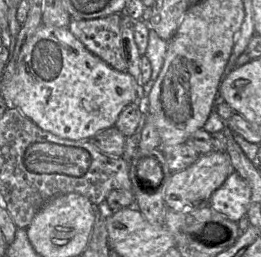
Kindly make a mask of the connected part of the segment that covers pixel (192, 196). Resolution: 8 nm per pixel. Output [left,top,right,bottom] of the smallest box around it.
[164,151,235,212]

